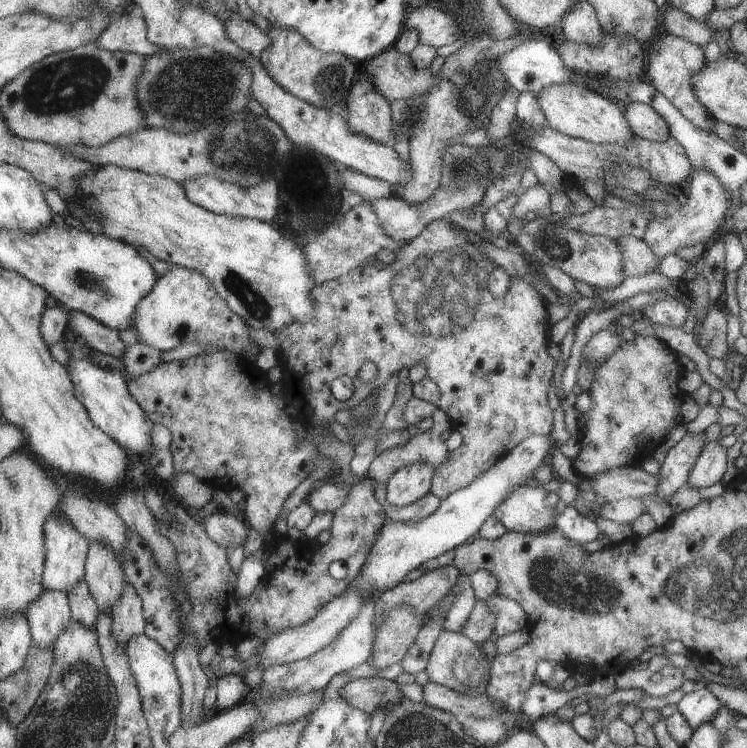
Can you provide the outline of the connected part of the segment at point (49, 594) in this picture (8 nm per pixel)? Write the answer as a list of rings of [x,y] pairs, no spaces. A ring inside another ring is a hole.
[[[45,589],[44,593],[29,605],[27,616],[32,627],[34,645],[39,646],[39,648],[53,647],[57,638],[60,638],[61,634],[64,634],[67,626],[69,626],[69,623],[74,618],[69,592]]]

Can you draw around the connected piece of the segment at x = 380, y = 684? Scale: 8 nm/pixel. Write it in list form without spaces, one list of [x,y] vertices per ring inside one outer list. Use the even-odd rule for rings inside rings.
[[[357,677],[347,682],[340,689],[340,696],[348,704],[371,714],[376,707],[389,710],[391,704],[399,704],[403,694],[395,681],[387,681],[379,677]]]

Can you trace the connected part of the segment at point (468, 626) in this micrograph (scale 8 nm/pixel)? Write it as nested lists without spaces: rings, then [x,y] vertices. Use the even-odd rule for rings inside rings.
[[[476,600],[460,633],[480,645],[496,628],[496,618],[496,612],[488,607],[485,600]]]

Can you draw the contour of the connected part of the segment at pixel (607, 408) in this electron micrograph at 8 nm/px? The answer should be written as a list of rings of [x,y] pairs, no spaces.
[[[635,335],[629,342],[622,341],[608,360],[597,366],[588,389],[593,406],[581,414],[585,417],[585,424],[578,436],[580,451],[571,460],[581,478],[593,478],[620,466],[639,466],[645,458],[657,454],[657,447],[673,434],[673,430],[677,430],[677,426],[685,424],[685,400],[692,395],[681,389],[681,378],[685,378],[686,371],[681,361],[681,354],[655,336]]]

